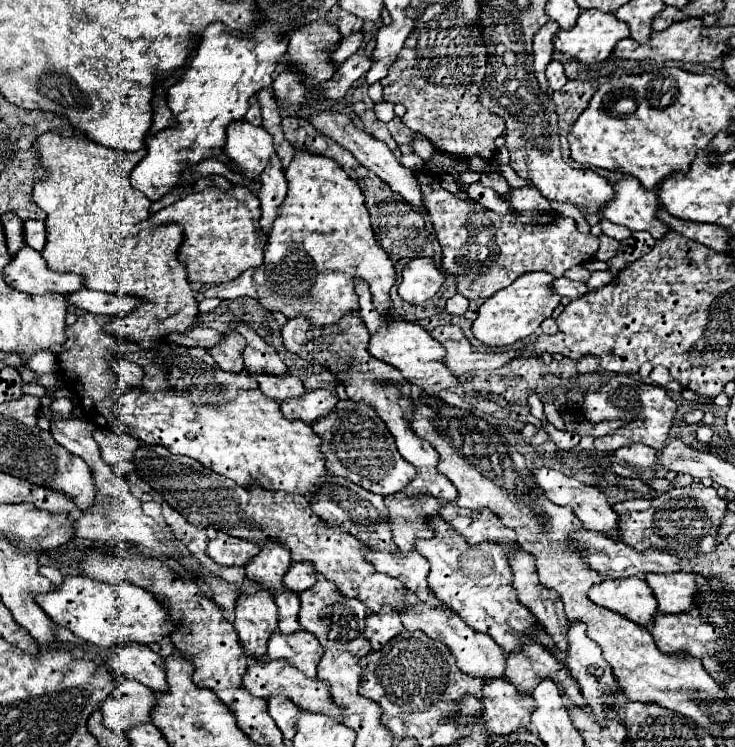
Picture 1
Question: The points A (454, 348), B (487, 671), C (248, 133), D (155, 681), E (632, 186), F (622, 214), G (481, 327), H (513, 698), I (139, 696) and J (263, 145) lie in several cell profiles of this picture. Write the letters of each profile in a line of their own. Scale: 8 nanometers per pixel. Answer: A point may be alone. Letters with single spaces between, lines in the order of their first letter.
A
B
C J
D
E F
G
H
I

